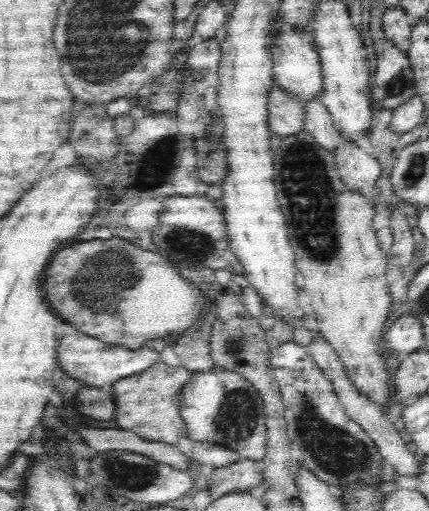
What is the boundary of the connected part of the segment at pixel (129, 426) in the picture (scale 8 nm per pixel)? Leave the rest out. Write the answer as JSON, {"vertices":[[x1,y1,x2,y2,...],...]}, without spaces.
{"vertices":[[160,362,150,365,137,375,124,377,111,387,115,401,115,423,121,430,129,430,149,442,174,445,186,437,187,428,179,414,181,390,193,373,181,366]]}

